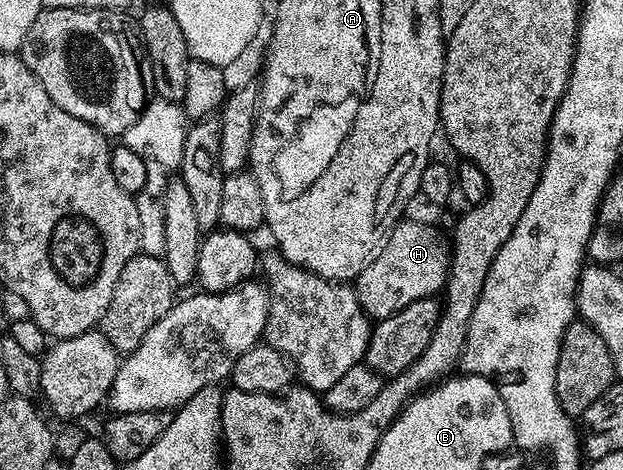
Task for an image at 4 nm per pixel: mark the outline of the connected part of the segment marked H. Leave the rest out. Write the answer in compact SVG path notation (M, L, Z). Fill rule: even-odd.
M408 219L398 221L397 226L389 232L389 238L385 240L376 257L356 279L355 288L361 309L371 319L380 319L403 311L407 303L415 303L424 297L440 294L445 288L445 280L449 278L450 264L451 249L446 238L444 241L431 226L424 225L421 221L408 221Z

